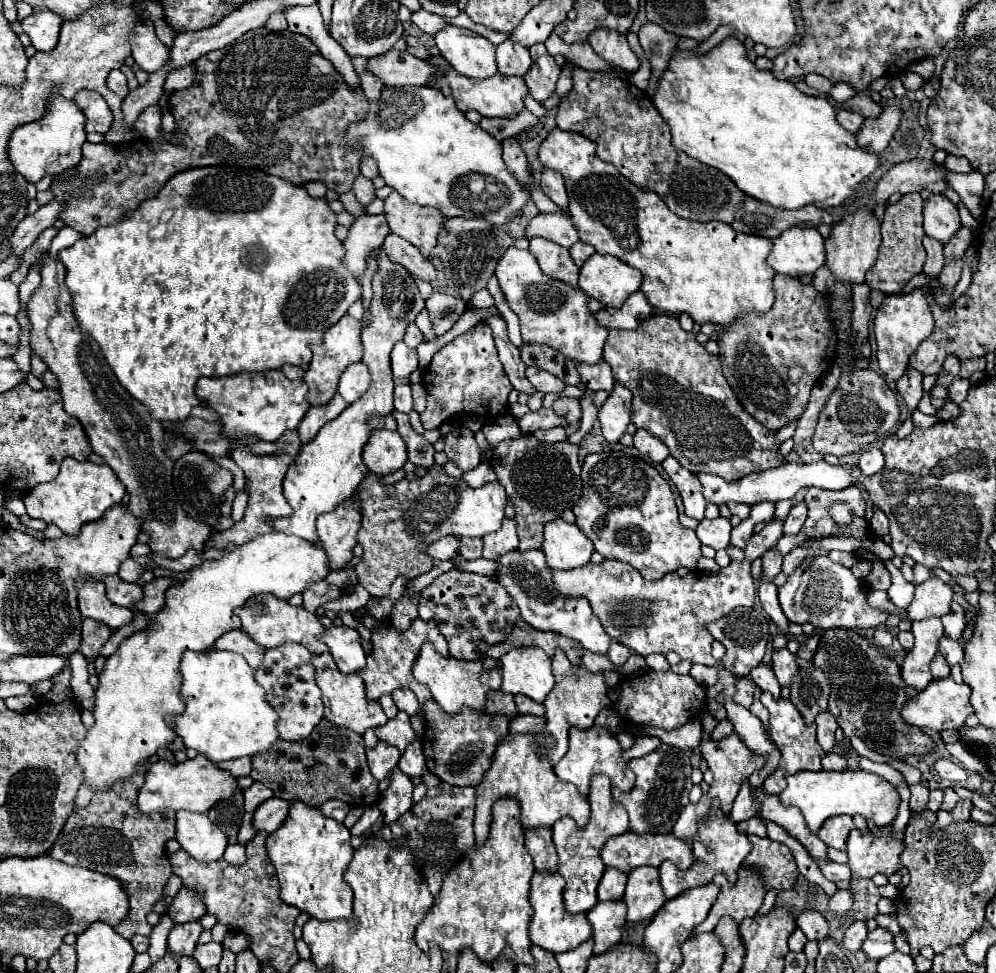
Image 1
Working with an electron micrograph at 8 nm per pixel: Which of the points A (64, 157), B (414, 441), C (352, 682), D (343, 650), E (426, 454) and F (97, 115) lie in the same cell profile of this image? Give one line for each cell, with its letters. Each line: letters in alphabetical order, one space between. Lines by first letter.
A
B E
C
D
F

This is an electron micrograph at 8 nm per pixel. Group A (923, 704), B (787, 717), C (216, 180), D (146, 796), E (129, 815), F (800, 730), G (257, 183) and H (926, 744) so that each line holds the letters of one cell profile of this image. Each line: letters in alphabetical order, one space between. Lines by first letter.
A
B F
C G
D
E
H

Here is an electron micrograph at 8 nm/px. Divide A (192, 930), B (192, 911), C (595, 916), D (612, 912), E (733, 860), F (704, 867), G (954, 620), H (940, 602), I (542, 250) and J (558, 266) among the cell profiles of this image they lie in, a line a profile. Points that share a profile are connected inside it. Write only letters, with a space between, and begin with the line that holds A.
A
B
C D
E F
G
H
I J

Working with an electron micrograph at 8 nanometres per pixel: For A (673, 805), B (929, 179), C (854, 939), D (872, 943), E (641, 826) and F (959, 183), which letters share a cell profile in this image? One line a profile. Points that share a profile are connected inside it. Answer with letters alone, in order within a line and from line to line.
A E
B
C
D
F

